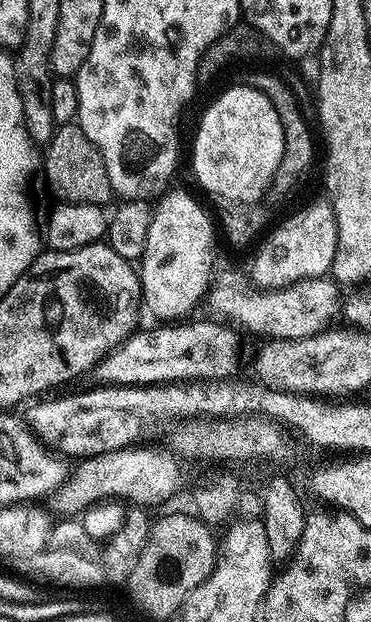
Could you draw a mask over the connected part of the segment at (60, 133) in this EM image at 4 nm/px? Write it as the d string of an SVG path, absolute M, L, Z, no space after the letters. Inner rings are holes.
M80 124L60 125L54 131L49 143L44 145L45 180L49 188L58 197L58 201L66 204L100 204L108 205L109 199L114 199L115 193L111 186L111 178L107 178L107 166L103 166L103 158L99 150L83 134Z

